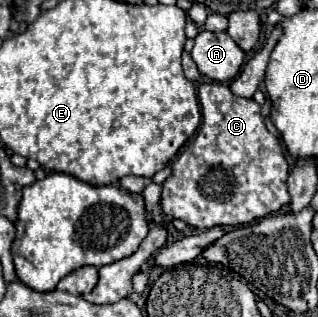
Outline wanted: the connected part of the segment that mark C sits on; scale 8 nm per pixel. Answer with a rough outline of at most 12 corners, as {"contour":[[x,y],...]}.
{"contour":[[200,84],[202,124],[162,182],[196,230],[290,204],[260,104]]}

